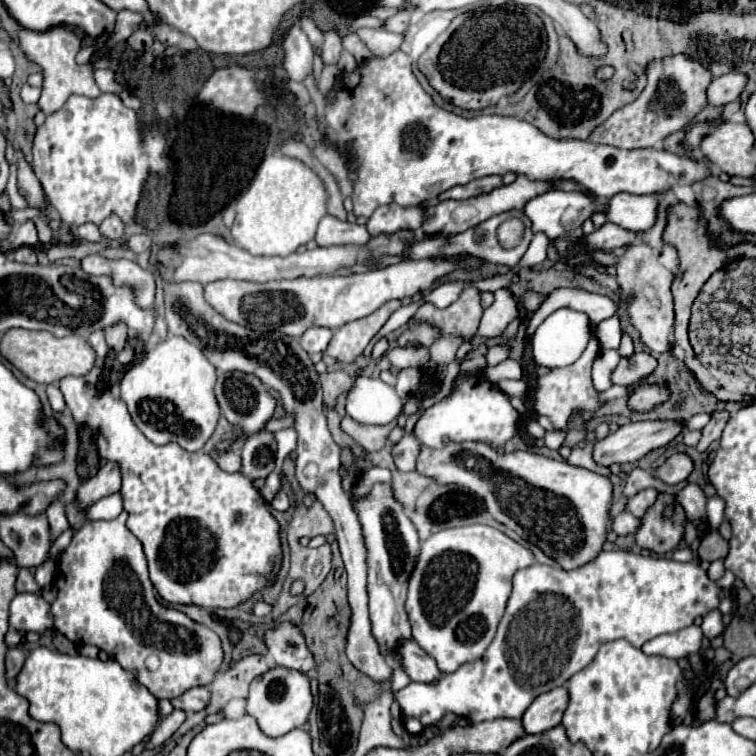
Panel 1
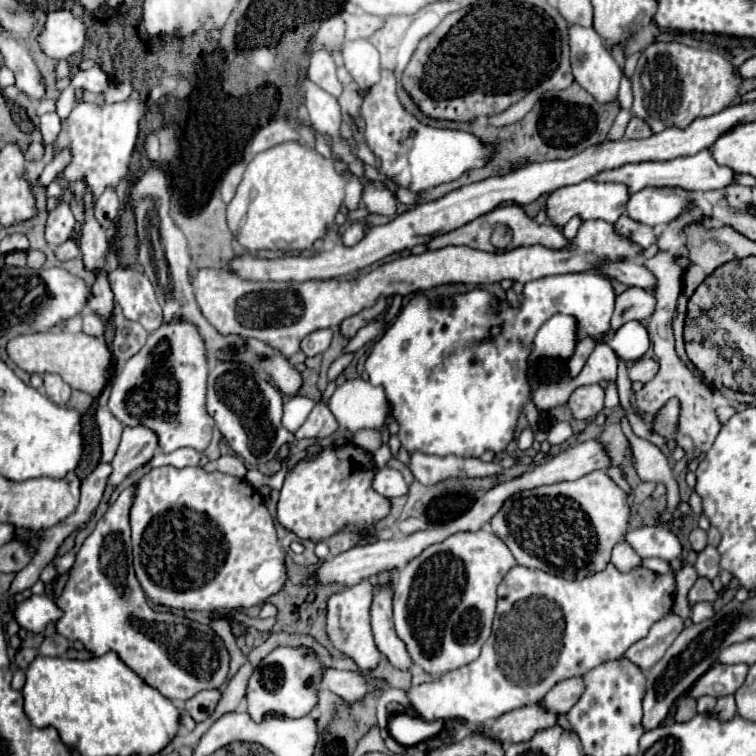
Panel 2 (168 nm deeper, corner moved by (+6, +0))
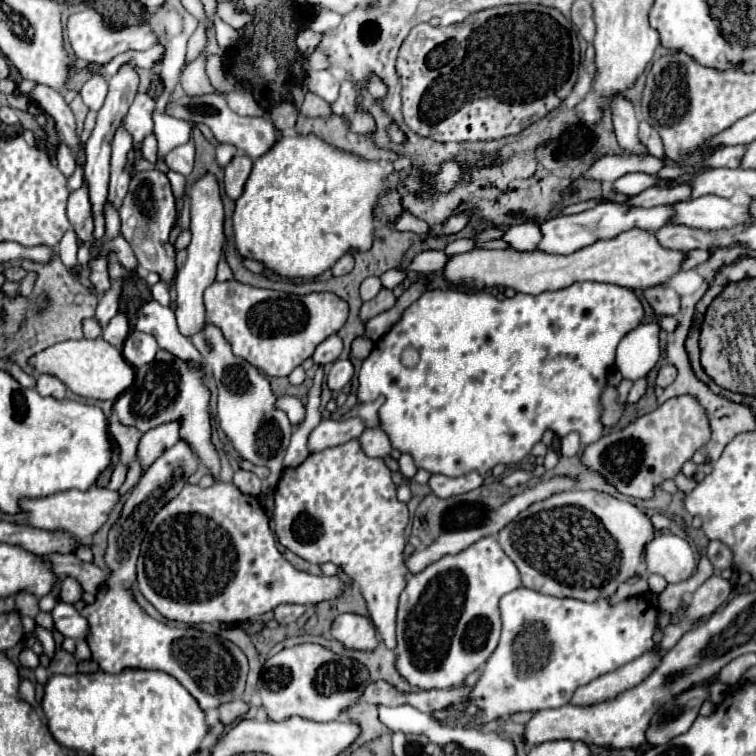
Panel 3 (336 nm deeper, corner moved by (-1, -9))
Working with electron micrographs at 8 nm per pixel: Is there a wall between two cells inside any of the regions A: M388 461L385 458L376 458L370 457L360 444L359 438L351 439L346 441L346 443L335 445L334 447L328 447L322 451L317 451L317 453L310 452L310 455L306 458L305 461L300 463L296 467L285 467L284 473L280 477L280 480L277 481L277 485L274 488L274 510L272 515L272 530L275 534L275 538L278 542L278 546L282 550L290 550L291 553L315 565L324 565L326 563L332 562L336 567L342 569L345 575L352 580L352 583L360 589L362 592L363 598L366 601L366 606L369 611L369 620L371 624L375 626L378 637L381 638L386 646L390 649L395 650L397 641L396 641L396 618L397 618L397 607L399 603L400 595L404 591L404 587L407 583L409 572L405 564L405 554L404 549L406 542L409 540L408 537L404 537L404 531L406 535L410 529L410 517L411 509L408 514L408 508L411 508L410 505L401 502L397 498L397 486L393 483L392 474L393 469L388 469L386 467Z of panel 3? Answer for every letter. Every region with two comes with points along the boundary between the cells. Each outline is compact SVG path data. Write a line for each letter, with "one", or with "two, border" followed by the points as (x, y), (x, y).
A: one

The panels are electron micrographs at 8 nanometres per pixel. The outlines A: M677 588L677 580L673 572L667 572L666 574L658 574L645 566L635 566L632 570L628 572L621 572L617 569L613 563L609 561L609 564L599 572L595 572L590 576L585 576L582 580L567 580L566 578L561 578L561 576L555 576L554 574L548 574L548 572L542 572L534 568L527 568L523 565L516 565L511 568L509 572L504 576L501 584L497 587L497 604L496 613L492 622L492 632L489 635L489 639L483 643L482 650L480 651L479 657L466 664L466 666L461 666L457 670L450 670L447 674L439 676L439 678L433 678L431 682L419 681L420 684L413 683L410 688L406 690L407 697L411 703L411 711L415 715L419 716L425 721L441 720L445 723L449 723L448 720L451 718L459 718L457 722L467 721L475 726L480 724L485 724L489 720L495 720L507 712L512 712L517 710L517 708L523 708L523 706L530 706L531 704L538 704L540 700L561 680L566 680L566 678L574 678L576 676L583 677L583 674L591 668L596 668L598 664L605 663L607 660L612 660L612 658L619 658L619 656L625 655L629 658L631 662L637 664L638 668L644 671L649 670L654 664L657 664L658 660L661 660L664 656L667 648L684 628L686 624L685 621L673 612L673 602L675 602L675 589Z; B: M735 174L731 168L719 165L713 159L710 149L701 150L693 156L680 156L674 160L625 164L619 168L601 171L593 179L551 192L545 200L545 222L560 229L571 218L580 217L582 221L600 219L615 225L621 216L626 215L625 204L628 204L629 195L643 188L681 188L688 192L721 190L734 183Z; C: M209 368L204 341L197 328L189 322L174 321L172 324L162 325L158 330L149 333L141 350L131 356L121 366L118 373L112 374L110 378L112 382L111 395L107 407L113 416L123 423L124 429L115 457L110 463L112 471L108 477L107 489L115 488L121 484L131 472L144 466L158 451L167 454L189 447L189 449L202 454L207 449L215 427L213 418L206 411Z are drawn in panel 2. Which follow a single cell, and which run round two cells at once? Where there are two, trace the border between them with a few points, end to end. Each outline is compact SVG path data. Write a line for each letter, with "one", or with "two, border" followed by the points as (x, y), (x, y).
A: two, border (672, 611), (659, 619), (644, 637), (638, 639), (623, 654)
B: two, border (591, 179), (597, 182), (614, 181), (622, 183), (629, 194)
C: two, border (124, 427), (135, 427), (137, 425), (148, 427), (156, 436), (158, 450)

